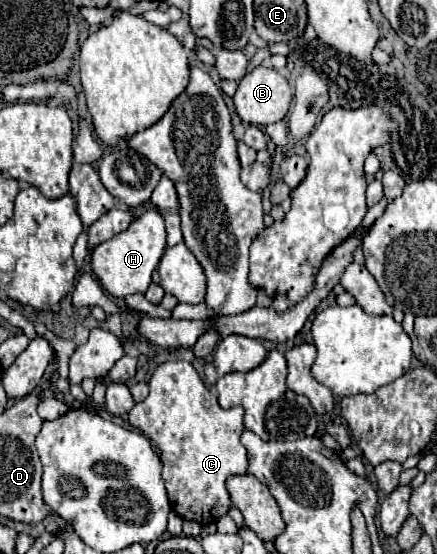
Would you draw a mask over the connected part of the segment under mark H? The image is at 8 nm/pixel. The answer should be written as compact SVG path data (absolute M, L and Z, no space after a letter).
M147 207L143 213L135 217L135 221L123 233L95 247L91 255L91 267L109 295L113 295L115 299L125 299L127 295L145 293L149 289L151 275L157 269L165 249L167 249L165 219L155 207Z

